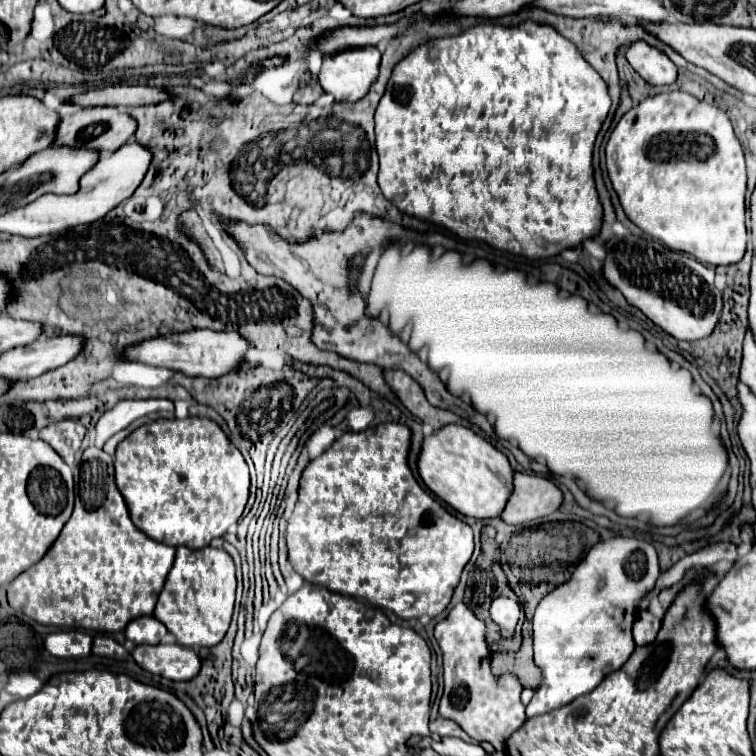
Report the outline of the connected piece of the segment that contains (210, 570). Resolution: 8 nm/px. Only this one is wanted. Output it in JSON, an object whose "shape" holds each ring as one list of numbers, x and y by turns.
{"shape":[[177,548,173,568,159,594,155,616,177,638,177,644,189,648,211,648,223,640,229,630,233,602,235,602,235,564,225,550]]}

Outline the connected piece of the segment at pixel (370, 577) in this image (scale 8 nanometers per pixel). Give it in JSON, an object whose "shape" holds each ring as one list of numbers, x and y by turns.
{"shape":[[377,424,371,426,363,432,345,432,339,436,319,458,311,460,301,476,301,486,299,486,299,500,297,506,289,518,287,526,287,546,289,546,289,562,297,574,301,574,309,584,321,584,333,592,349,594,355,598,363,598,383,610,395,612,399,618,409,620,409,618,419,618,419,616,429,616,435,618,439,616,451,602,453,590,459,584,461,570,469,562,473,554,473,530,467,522,459,520,457,516,449,514,433,496,429,496,413,478,409,466,407,466,407,452,409,452,409,438,411,432,403,424]]}

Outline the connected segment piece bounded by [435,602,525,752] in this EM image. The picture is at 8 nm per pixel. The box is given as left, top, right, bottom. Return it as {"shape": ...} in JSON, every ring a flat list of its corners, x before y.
{"shape":[[463,602,457,604,449,612,449,616,435,626,435,638,437,638,439,646,441,646,443,668,445,668,445,692,443,692,443,698,441,698,439,716,457,722,473,740,489,742,489,744,495,746,495,750,503,752,505,750,505,742,517,730,517,722,525,722,523,704,519,700,523,686,521,686,521,682,519,682,519,678,515,674,495,676,491,672,491,650,487,646,485,634,487,634,485,622,479,620]]}

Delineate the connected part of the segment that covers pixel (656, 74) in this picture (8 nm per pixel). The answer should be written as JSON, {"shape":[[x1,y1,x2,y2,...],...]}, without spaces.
{"shape":[[643,40,627,46,627,60,633,70,653,86,673,84,677,80,677,66,667,58,667,54]]}

